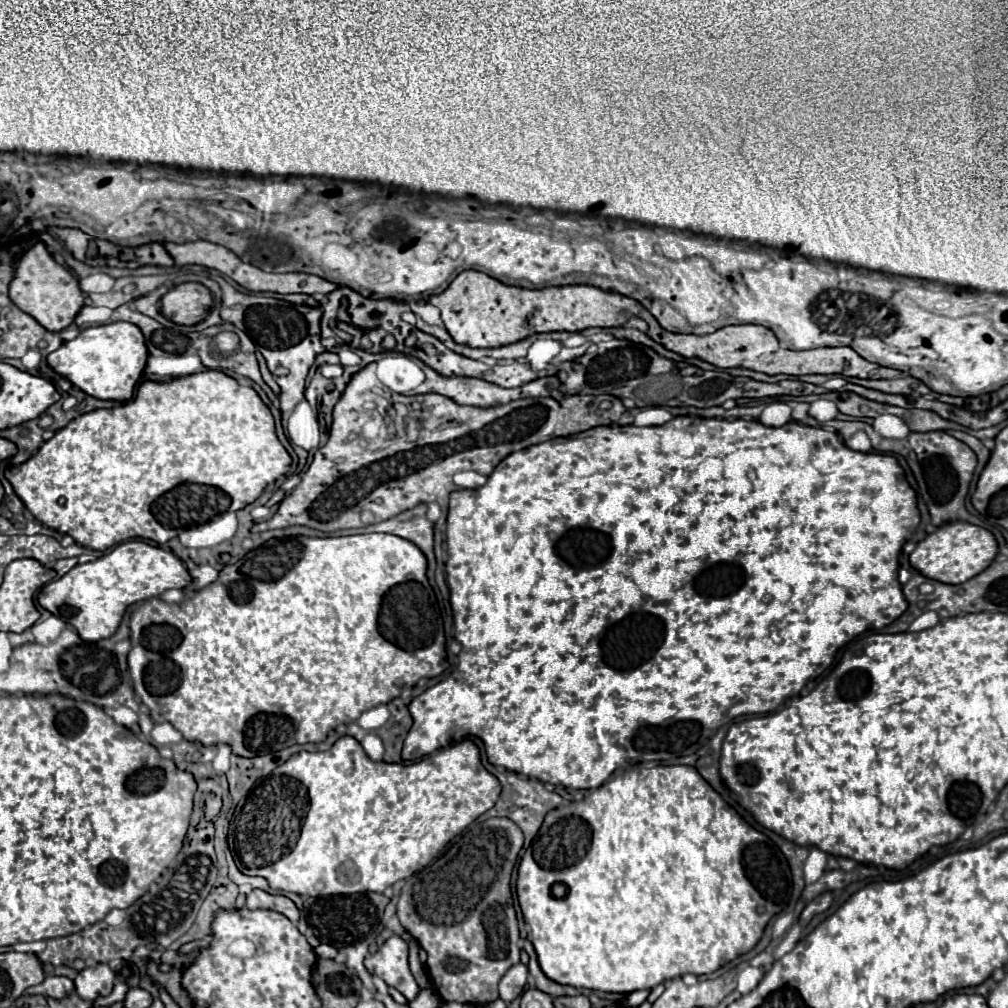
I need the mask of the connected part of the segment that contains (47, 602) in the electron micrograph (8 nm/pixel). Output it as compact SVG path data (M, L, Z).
M124 541L96 561L76 565L64 577L50 581L38 593L38 603L52 615L70 623L86 641L114 635L128 605L158 597L166 589L184 589L192 581L184 563L170 551L144 541Z

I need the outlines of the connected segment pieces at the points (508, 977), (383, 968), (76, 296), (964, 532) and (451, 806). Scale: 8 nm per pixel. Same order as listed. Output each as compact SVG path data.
M518 963L514 967L510 967L504 977L500 979L500 985L498 985L498 993L500 993L500 999L504 999L506 1003L510 1003L512 999L516 999L524 985L526 985L526 977L528 977L528 967Z
M392 935L384 945L364 959L366 969L382 977L390 987L396 987L408 1001L412 1001L420 987L408 969L408 943L400 935Z
M44 243L32 245L20 257L14 269L14 279L10 281L8 295L14 305L18 305L24 313L32 315L48 331L66 329L74 321L76 313L84 307L84 293L78 287L78 279L68 269L64 269L52 259Z
M954 521L938 527L934 533L922 539L910 555L910 565L918 569L924 577L930 577L940 583L958 585L982 573L994 561L996 553L998 553L998 545L988 529L966 521Z
M346 735L340 737L328 751L300 751L296 755L292 755L286 763L278 765L268 777L260 779L248 793L244 805L240 809L236 809L232 821L230 821L230 833L228 833L228 843L230 843L230 851L234 855L234 861L238 863L238 869L244 875L260 875L264 877L272 889L278 891L292 891L298 895L312 895L312 897L324 897L324 895L352 895L352 893L364 893L364 891L376 891L382 893L386 887L394 885L400 879L406 879L410 875L414 875L416 871L420 871L422 867L426 867L432 859L440 855L444 847L446 847L456 835L460 835L476 817L480 817L482 813L486 813L490 807L494 807L496 799L500 795L500 783L498 779L488 773L482 767L480 761L480 751L476 747L474 741L464 739L452 747L446 747L442 751L436 751L432 755L428 755L426 759L412 763L412 765L400 765L400 763L384 763L384 761L372 761L362 745Z

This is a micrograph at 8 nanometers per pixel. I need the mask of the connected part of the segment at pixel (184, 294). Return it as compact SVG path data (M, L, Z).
M182 283L170 289L162 299L162 313L178 325L196 325L206 319L212 297L202 283Z

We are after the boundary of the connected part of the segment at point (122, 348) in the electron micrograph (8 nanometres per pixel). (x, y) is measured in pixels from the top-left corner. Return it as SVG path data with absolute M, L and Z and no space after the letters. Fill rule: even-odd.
M118 321L82 329L76 339L64 341L56 351L48 355L48 365L92 397L110 401L130 401L134 395L134 385L138 383L144 371L146 359L148 349L142 331L134 323Z

